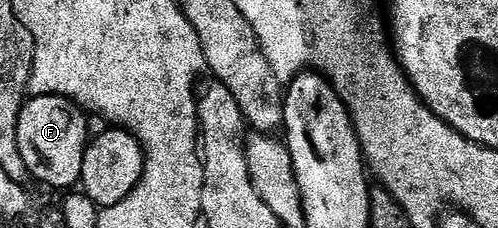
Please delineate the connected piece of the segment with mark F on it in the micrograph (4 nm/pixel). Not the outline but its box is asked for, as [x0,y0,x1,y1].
[19,94,91,191]

